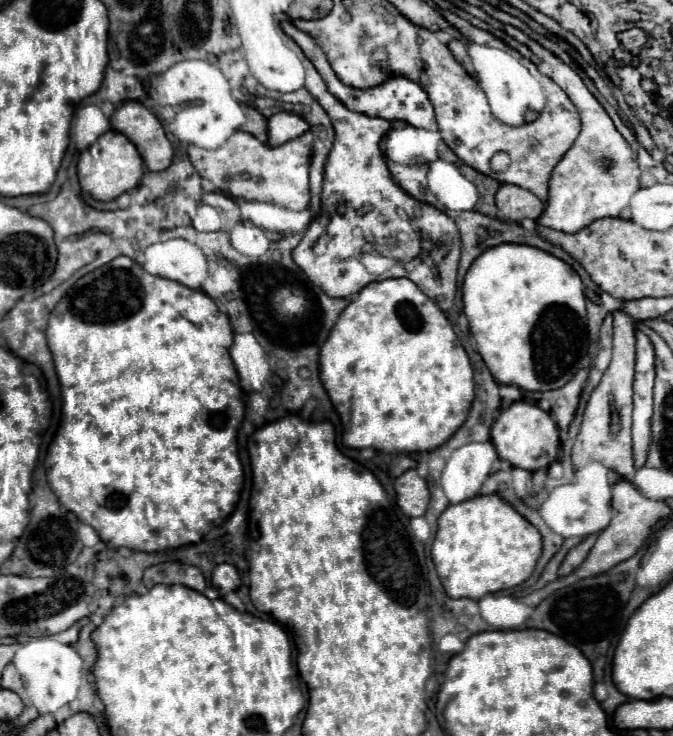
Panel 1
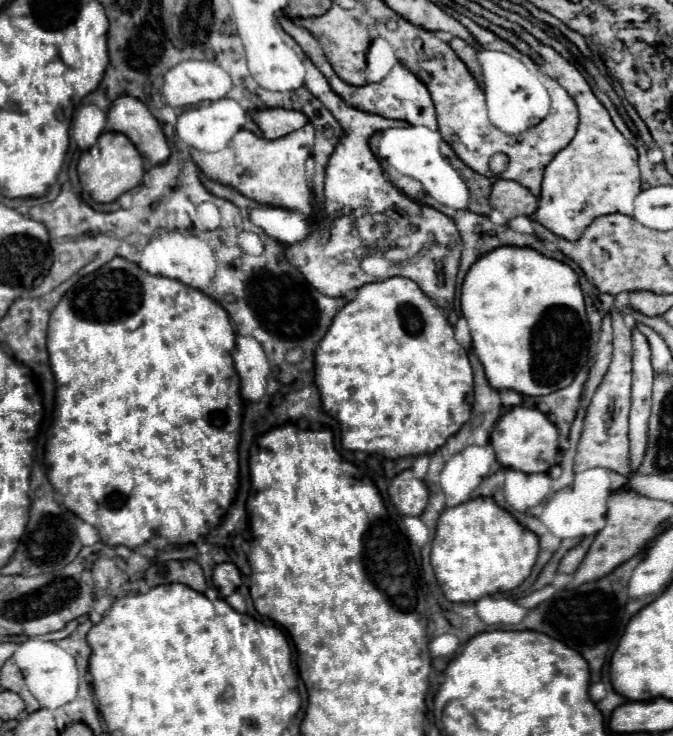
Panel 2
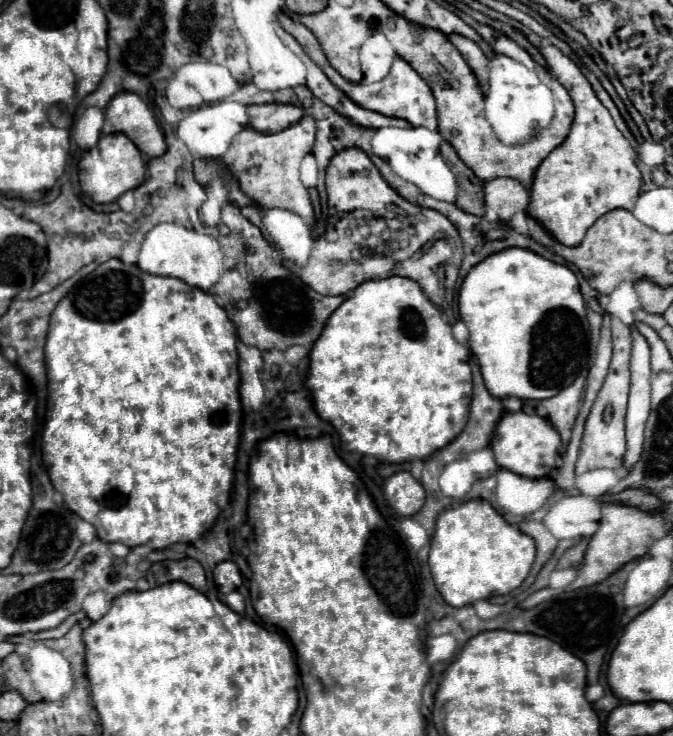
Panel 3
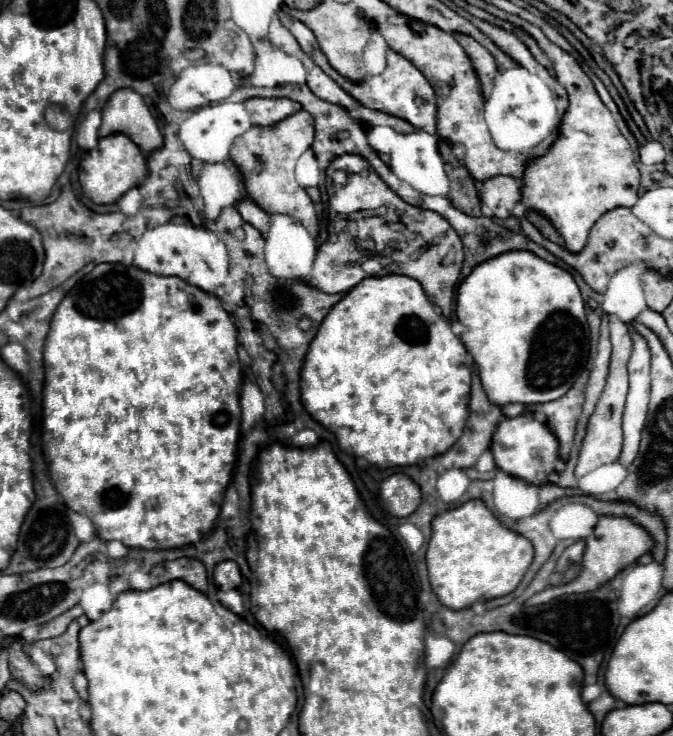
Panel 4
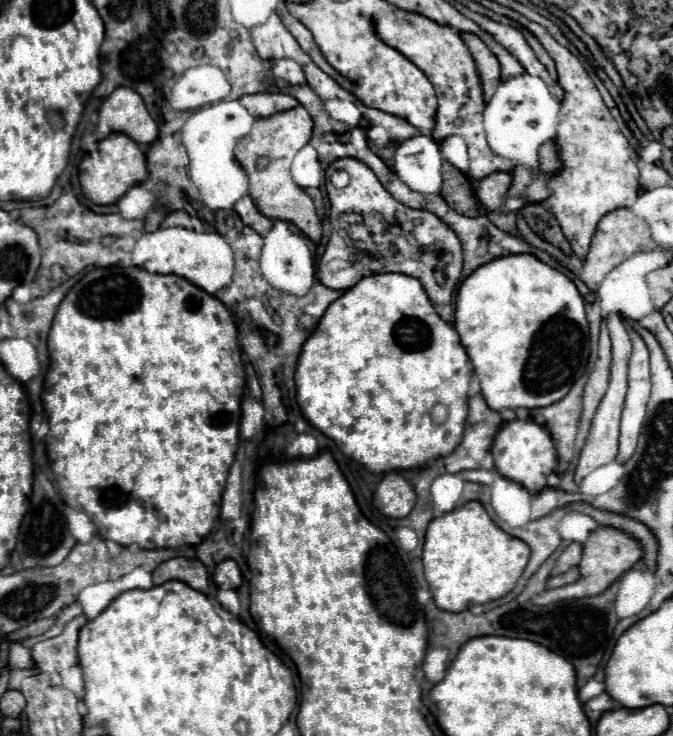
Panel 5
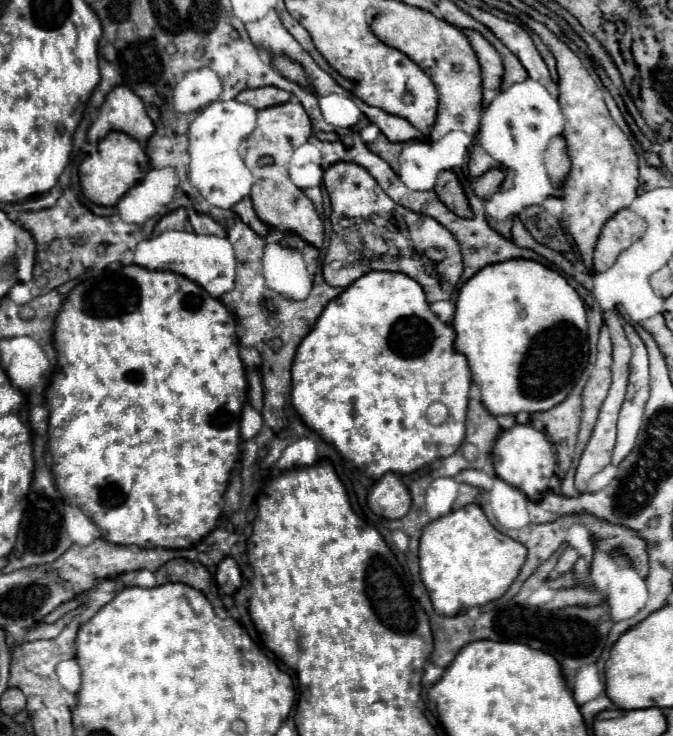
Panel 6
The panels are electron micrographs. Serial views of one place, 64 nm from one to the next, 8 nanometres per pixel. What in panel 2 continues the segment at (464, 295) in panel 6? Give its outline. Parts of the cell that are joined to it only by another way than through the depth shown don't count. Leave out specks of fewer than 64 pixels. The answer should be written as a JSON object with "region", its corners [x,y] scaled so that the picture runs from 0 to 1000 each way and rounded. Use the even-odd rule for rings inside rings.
{"region":[[[737,337],[719,345],[695,367],[684,391],[684,418],[701,454],[728,524],[740,533],[764,530],[779,538],[811,538],[841,527],[874,489],[874,432],[868,402],[853,367],[829,353],[811,351],[790,337]]]}

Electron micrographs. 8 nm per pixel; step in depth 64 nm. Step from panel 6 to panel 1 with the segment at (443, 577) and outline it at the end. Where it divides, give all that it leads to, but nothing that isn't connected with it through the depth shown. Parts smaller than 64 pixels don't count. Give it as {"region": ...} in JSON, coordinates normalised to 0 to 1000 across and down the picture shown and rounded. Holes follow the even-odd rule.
{"region":[[[707,674],[666,688],[651,704],[642,764],[669,813],[710,815],[722,807],[776,793],[805,753],[805,728],[743,674]]]}

